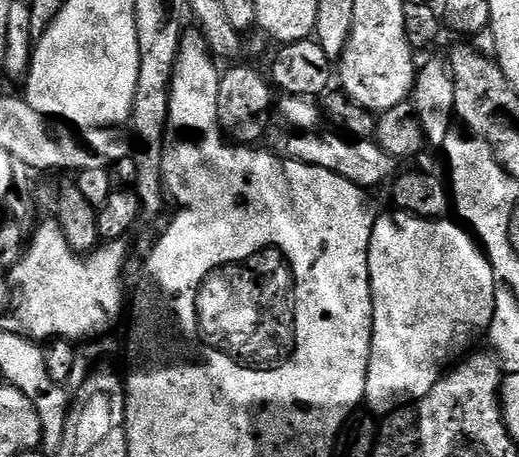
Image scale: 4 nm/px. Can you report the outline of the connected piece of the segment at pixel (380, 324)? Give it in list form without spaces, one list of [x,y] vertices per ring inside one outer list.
[[[402,212],[390,213],[380,213],[376,217],[369,244],[373,336],[365,406],[376,416],[390,416],[400,408],[424,398],[439,383],[448,367],[474,347],[471,345],[475,337],[482,330],[483,333],[490,331],[495,315],[493,268],[482,246],[458,221],[419,218],[415,214]]]

